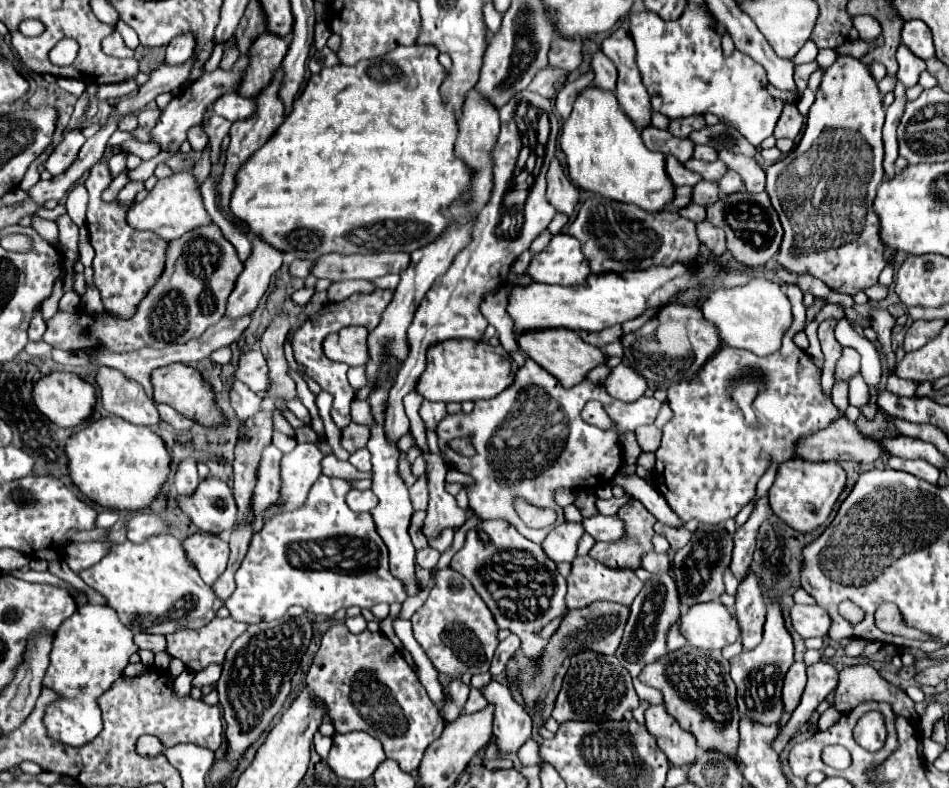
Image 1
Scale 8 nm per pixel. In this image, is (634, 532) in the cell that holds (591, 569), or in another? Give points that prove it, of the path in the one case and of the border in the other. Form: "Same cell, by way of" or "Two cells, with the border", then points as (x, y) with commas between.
Two cells, with the border (590, 555), (590, 557), (593, 557), (595, 560), (598, 560), (599, 562), (602, 562), (603, 564), (610, 566), (611, 568), (623, 567), (637, 571)

